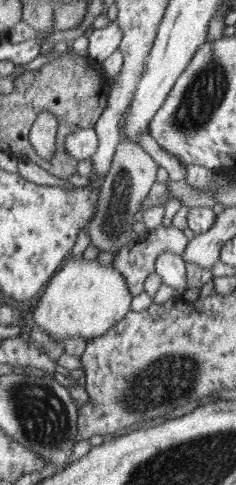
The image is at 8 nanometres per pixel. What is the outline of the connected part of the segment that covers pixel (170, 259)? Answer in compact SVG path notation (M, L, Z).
M165 251L157 257L155 267L162 283L174 288L178 299L193 295L187 286L185 262L181 256Z

